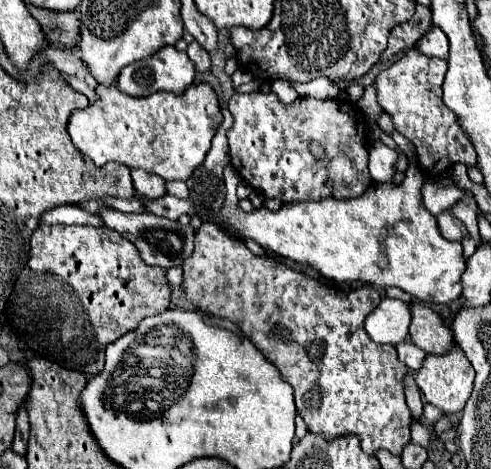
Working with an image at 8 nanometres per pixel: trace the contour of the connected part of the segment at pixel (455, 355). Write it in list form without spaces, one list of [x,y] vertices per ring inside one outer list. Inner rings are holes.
[[[455,346],[449,354],[427,356],[421,370],[415,374],[415,380],[429,404],[443,410],[443,414],[457,414],[457,412],[463,412],[463,408],[473,392],[475,370],[469,364],[469,360],[465,358],[465,354]]]

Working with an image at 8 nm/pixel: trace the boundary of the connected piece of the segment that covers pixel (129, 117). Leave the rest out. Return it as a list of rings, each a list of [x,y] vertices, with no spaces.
[[[115,84],[95,88],[97,100],[89,102],[87,108],[75,110],[69,118],[69,136],[79,152],[89,156],[97,166],[107,162],[121,162],[129,168],[143,168],[151,174],[161,176],[163,180],[187,180],[193,170],[205,160],[205,154],[211,148],[211,140],[221,122],[221,110],[217,94],[209,84],[191,84],[181,94],[175,92],[157,92],[145,98],[131,98],[117,90]]]

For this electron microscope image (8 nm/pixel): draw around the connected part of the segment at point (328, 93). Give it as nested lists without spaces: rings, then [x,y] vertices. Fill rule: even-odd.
[[[317,78],[307,84],[291,82],[291,86],[299,92],[299,96],[309,96],[309,98],[319,98],[319,100],[321,98],[337,98],[341,92],[341,86],[331,78]]]

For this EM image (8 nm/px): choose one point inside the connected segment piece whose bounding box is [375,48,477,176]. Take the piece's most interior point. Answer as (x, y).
(409, 90)

